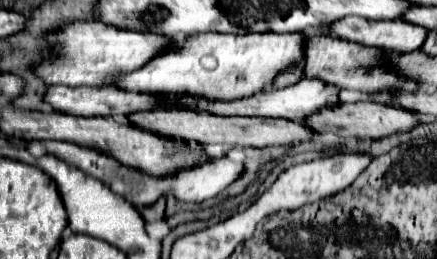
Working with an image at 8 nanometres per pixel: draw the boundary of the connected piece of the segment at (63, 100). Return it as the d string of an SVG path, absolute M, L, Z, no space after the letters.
M49 86L43 102L63 114L73 114L73 116L101 116L101 118L113 118L113 116L129 116L139 110L155 110L159 104L151 94L135 94L127 90L119 90L115 86L79 86L79 88L69 88L69 86Z

